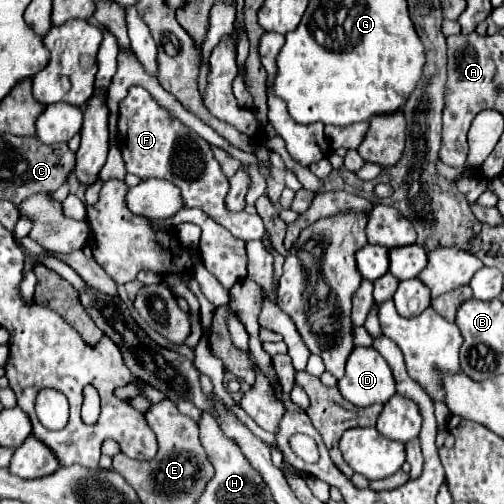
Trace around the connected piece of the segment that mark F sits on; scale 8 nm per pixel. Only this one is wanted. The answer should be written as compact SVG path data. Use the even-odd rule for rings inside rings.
M132 86L128 96L118 104L118 144L122 148L126 170L130 174L136 174L140 180L170 180L182 190L182 200L186 208L204 210L234 236L248 236L246 240L262 238L264 224L258 214L230 212L226 208L228 178L212 156L208 142L196 136L180 120L172 118L164 108L160 108L152 94L142 86Z

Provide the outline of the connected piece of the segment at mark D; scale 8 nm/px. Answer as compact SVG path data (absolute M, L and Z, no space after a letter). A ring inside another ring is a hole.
M356 346L352 350L352 354L346 362L346 374L344 374L344 378L338 380L338 388L340 388L342 396L356 406L372 406L376 402L386 404L386 400L390 400L390 396L396 394L392 370L386 364L386 360L374 348L362 348L362 346Z

